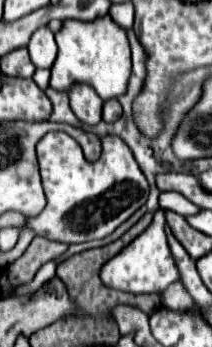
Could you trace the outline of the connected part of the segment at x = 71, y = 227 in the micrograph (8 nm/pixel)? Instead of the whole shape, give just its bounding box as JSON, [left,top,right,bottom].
[27,132,149,244]

